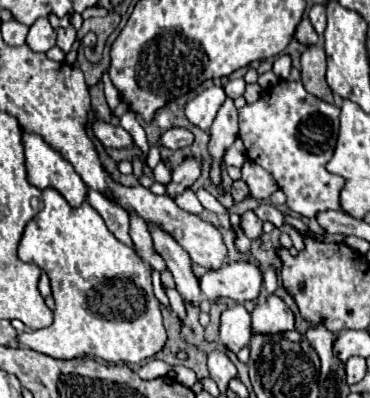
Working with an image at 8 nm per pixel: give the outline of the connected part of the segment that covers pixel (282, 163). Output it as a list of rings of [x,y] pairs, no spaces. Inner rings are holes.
[[[280,80],[276,86],[262,92],[260,100],[238,110],[240,138],[244,140],[248,158],[266,168],[280,190],[288,196],[290,210],[314,218],[320,210],[338,210],[340,188],[344,180],[326,170],[334,154],[338,138],[340,108],[328,104],[304,90],[302,82]]]

